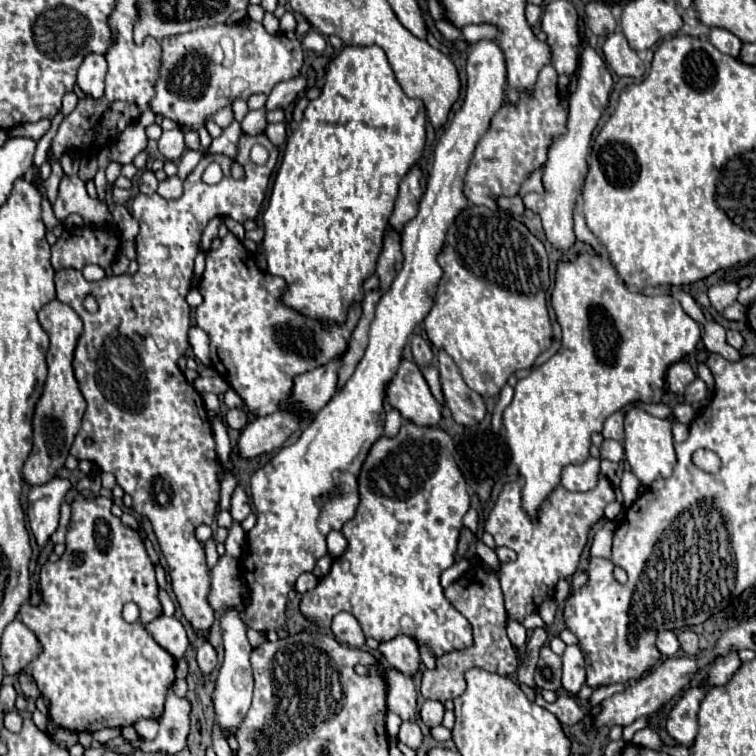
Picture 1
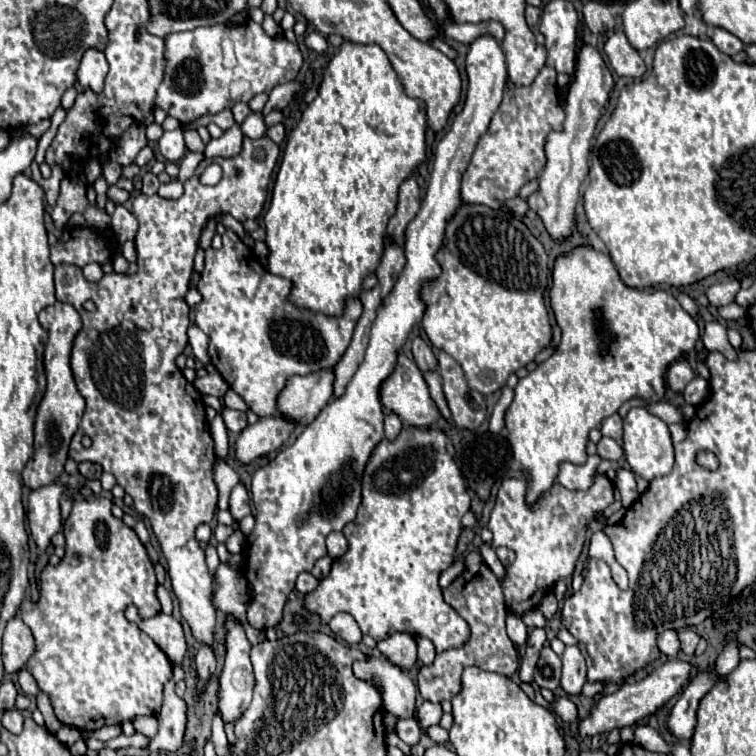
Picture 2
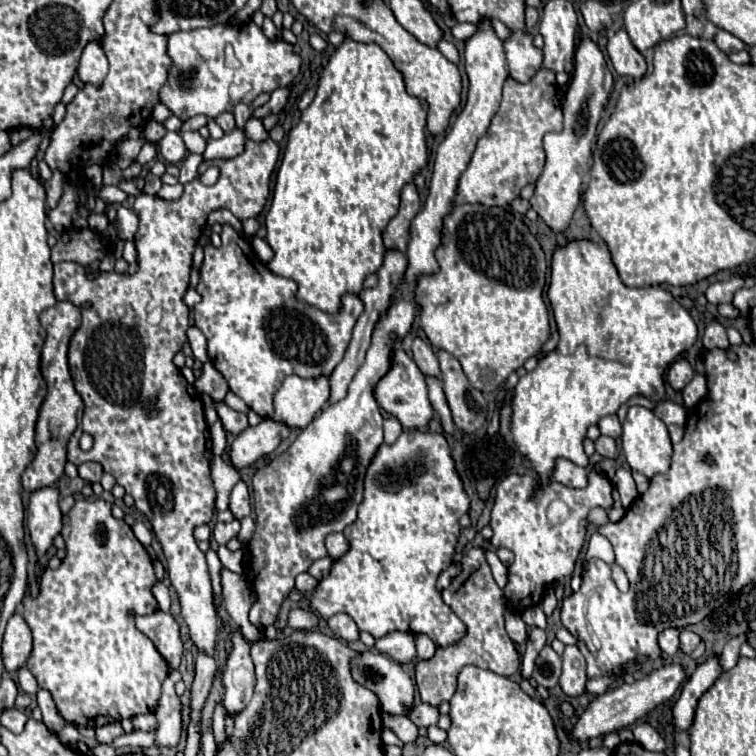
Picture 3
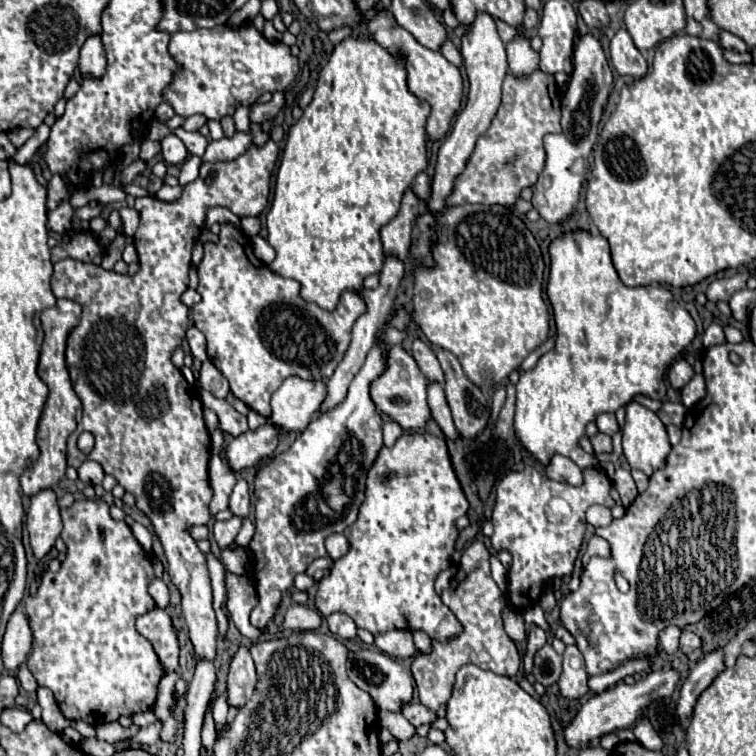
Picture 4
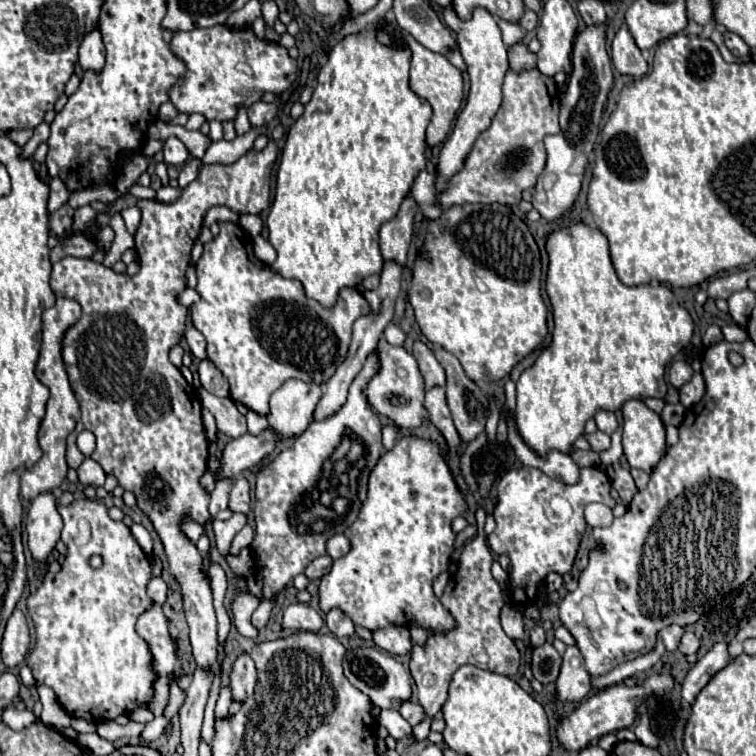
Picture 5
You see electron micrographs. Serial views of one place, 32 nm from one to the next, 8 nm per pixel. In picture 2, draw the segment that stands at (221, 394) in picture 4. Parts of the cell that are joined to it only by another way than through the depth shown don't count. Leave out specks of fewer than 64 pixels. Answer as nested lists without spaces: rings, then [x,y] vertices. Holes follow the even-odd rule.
[[[212,364],[206,366],[206,376],[197,377],[193,385],[200,394],[216,396],[216,398],[224,398],[228,390],[226,380],[218,374],[218,370]]]

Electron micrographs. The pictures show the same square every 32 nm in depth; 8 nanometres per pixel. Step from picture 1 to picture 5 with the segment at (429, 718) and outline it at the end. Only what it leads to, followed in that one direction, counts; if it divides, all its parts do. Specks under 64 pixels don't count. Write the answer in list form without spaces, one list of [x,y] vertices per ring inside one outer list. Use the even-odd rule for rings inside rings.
[[[404,702],[404,704],[398,708],[398,712],[400,712],[400,716],[402,716],[408,724],[412,724],[412,726],[416,726],[416,724],[422,720],[422,716],[424,716],[422,706],[420,706],[420,704],[414,704],[414,702]]]

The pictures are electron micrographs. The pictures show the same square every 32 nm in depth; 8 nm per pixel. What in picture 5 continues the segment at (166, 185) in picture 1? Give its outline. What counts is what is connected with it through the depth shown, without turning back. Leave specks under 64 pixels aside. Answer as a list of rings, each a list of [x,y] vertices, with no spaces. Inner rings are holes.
[[[164,186],[164,188],[160,188],[160,190],[158,190],[158,194],[156,194],[156,200],[158,200],[158,202],[166,202],[166,204],[170,204],[170,202],[178,200],[178,196],[180,196],[180,188]]]

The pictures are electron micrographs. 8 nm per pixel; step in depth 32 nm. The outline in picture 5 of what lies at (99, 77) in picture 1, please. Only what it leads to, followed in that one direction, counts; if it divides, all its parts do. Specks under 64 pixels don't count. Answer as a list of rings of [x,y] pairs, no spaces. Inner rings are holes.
[[[94,26],[82,40],[78,50],[78,62],[84,70],[102,70],[104,66],[104,44],[100,28]]]

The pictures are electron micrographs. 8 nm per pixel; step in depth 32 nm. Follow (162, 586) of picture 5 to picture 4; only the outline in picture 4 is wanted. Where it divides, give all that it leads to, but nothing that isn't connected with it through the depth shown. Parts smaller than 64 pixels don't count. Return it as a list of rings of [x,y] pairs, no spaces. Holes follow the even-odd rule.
[[[154,578],[148,586],[148,594],[154,598],[154,602],[164,608],[168,604],[168,586],[162,582],[162,578]]]

